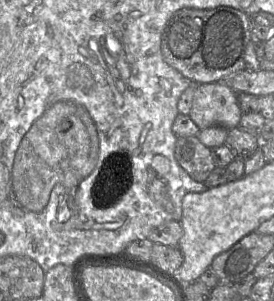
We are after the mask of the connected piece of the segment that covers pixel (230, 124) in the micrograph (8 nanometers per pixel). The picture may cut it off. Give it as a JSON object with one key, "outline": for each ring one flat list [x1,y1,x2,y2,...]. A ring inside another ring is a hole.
{"outline":[[224,82,195,86,189,117,200,129,215,125,228,130,238,127,242,114,237,93]]}

